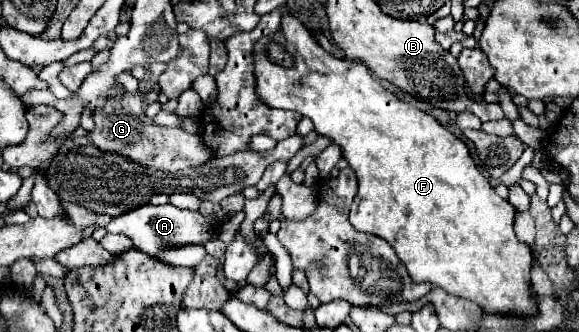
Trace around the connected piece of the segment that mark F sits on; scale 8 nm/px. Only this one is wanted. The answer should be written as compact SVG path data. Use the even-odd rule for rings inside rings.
M294 16L282 18L280 36L258 41L254 57L256 92L260 100L268 106L308 116L316 132L332 138L356 170L358 194L354 196L350 212L350 224L356 230L376 234L390 242L414 282L430 282L452 296L474 300L482 304L486 312L518 312L518 316L530 316L530 312L534 312L534 294L530 286L530 272L534 268L532 248L516 238L516 210L508 200L496 196L462 140L448 132L434 116L400 102L374 80L364 64L324 52L318 42L314 42L308 28ZM270 41L283 45L292 54L294 66L278 66L266 58Z

